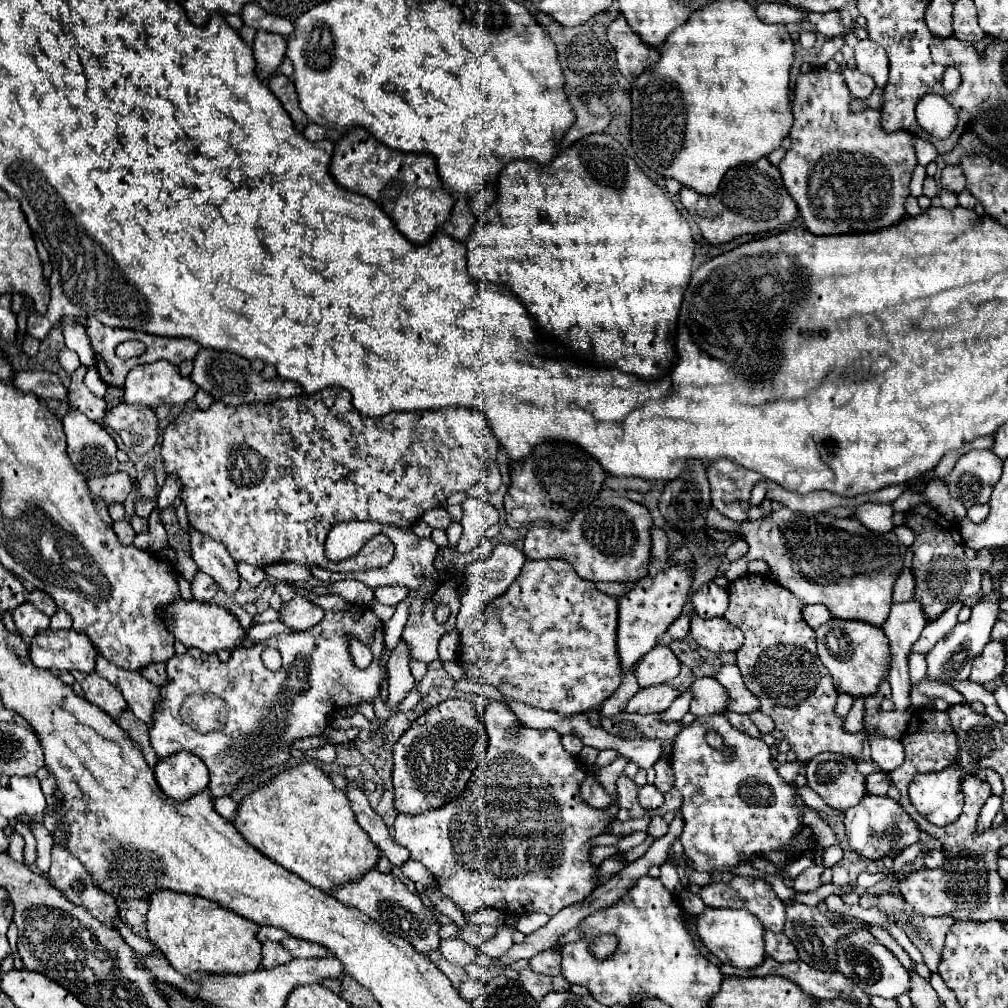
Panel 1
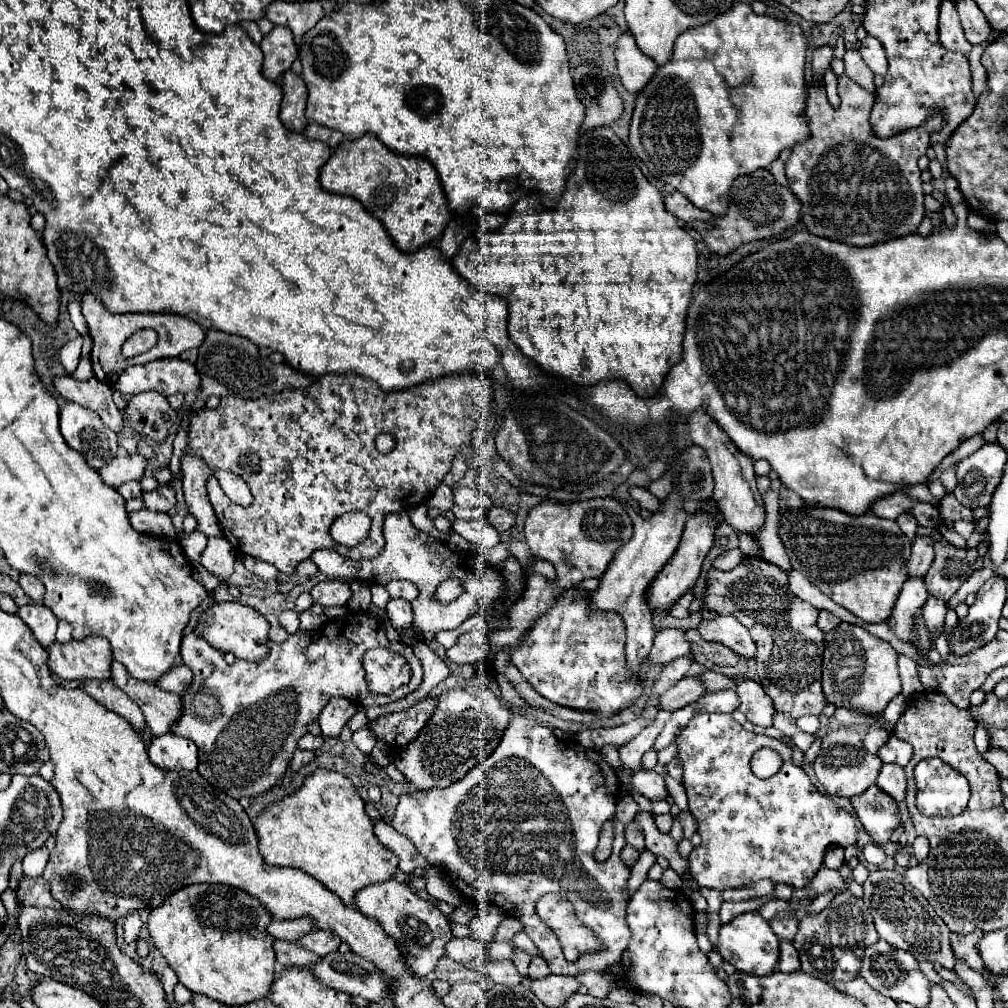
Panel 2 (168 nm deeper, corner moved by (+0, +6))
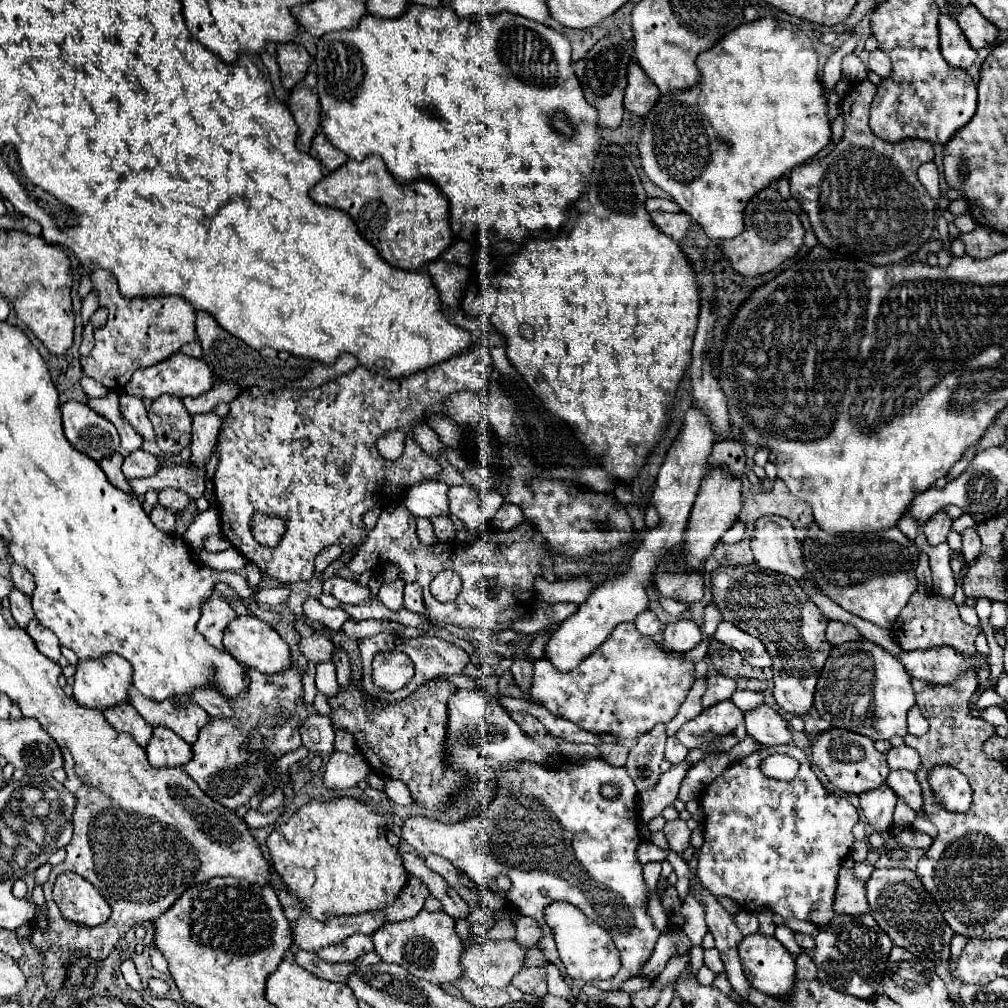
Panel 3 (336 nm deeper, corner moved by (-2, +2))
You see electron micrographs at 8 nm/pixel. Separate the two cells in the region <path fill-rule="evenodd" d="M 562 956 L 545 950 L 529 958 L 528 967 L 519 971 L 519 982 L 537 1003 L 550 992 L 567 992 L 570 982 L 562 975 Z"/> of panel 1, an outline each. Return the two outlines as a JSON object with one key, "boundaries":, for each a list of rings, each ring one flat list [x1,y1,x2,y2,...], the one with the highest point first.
{"boundaries":[[[545,950,529,958,528,969,537,974,554,976,562,973,561,962,562,956,558,952]],[[528,967,518,972,519,982,526,992,534,998,537,1003,550,992,567,992,571,988,570,982,559,973,557,975,542,975,530,971]]]}

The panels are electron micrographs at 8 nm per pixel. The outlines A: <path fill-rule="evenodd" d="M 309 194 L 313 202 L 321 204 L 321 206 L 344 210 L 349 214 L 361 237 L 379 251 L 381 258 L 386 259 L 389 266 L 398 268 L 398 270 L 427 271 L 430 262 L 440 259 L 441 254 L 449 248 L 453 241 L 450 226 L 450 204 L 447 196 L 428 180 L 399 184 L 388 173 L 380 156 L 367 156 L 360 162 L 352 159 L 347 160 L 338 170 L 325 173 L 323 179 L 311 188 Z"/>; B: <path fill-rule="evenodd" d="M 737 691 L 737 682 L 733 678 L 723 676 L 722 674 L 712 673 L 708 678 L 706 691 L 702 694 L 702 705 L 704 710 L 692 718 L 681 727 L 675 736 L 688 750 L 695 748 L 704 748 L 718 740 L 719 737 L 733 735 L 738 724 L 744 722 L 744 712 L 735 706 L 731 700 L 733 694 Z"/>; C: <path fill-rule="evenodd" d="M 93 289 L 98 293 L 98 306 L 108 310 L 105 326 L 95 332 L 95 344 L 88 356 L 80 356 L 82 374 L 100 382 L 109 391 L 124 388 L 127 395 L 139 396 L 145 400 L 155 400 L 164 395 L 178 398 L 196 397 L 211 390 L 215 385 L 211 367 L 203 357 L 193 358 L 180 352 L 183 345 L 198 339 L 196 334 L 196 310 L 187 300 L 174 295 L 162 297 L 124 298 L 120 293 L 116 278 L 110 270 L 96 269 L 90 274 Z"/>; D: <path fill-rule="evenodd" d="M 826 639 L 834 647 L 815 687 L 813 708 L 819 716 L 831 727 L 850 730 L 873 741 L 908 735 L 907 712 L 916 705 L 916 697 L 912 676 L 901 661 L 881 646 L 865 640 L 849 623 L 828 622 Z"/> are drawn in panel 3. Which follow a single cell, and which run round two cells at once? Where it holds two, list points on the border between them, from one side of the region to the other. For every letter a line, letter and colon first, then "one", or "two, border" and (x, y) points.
A: one
B: two, border (730, 700), (720, 701), (704, 709)
C: two, border (179, 352), (177, 351), (152, 365), (137, 369), (124, 387)
D: two, border (863, 639), (846, 641), (834, 647)

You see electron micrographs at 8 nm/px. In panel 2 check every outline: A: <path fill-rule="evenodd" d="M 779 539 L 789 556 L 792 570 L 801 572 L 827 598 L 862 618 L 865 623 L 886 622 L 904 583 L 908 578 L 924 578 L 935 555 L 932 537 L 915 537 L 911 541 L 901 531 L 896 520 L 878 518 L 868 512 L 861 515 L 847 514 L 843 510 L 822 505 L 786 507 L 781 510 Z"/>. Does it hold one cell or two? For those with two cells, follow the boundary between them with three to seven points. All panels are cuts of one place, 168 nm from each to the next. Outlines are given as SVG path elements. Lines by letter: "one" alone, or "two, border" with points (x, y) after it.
A: two, border (912, 541), (910, 554), (906, 561), (908, 577)

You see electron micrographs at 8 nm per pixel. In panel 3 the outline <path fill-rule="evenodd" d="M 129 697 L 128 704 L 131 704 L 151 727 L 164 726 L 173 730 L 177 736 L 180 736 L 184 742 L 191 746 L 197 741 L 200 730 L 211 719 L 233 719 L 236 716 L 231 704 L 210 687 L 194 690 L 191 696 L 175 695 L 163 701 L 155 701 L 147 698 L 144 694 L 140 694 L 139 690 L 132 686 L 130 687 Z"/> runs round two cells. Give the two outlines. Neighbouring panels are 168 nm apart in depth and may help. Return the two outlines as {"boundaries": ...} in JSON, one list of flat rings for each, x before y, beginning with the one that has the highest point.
{"boundaries":[[[135,686,129,691,131,704,151,727,164,726,193,746,198,734,212,719,191,696,175,695,163,701,151,700,140,694]],[[210,687,194,690,193,701,206,710,212,719,233,719,236,714,231,704]]]}

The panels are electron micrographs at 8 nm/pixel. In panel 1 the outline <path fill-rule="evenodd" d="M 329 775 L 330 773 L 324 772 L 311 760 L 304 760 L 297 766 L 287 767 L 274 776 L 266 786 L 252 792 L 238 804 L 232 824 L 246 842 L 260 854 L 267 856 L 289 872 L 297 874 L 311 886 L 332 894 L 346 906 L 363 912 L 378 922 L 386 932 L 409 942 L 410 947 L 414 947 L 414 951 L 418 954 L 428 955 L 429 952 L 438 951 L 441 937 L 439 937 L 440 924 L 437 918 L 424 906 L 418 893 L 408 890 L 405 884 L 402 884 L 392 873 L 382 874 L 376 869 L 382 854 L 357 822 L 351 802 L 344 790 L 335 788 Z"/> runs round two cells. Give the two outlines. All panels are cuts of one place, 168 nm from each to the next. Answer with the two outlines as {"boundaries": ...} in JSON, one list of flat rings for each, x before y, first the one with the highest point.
{"boundaries":[[[304,760,297,766,287,767,274,776,266,786,252,792,238,804,232,824,246,842,260,854,267,856,289,872,297,874,311,886,332,894,334,888,349,882,358,882,365,877,365,874,376,869,382,854,357,822,351,802,344,790,335,788,329,775,330,773,324,772,311,760]],[[372,869,358,882,349,882,334,888,332,896,346,906,363,912,391,935,409,942,410,947,414,947,414,951,418,954,428,955,429,952,438,951,441,937,439,937,440,924,437,918,424,906,419,894,408,890,392,873,382,874,379,870]]]}

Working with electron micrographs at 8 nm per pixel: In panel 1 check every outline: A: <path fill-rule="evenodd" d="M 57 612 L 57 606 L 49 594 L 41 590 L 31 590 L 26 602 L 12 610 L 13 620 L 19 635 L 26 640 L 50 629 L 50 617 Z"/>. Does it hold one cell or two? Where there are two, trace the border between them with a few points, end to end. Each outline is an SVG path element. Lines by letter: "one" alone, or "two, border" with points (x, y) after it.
A: two, border (26, 601), (38, 608), (49, 617)

